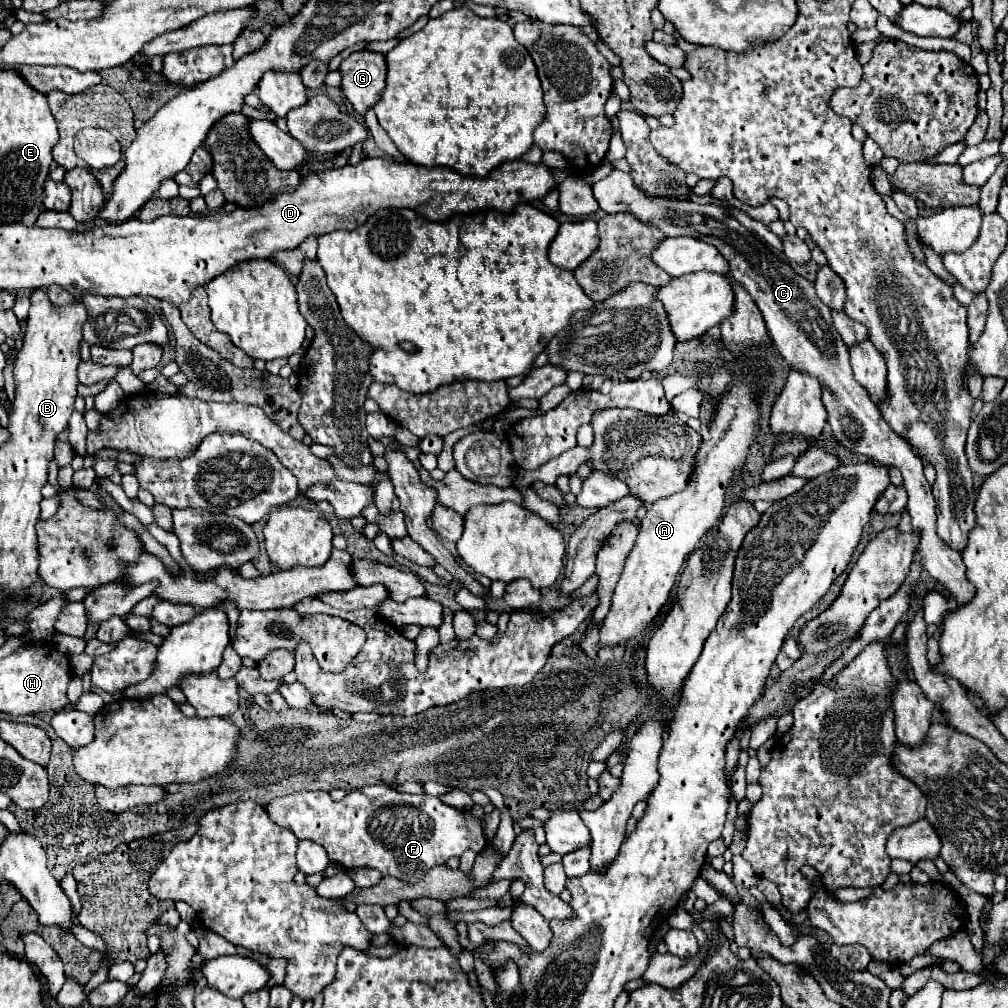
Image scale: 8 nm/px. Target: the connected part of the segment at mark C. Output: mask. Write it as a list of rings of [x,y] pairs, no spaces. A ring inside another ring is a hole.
[[[614,169],[608,177],[592,185],[594,197],[604,213],[630,213],[642,223],[656,225],[666,237],[694,237],[710,243],[720,251],[720,255],[730,265],[730,275],[740,281],[740,285],[750,293],[762,317],[766,321],[766,329],[774,339],[778,351],[786,359],[786,363],[800,371],[802,375],[812,375],[820,379],[822,385],[822,403],[828,411],[828,423],[834,431],[836,441],[858,455],[868,459],[888,463],[900,469],[904,477],[904,489],[908,491],[906,509],[912,515],[912,527],[920,535],[920,561],[924,569],[934,577],[946,591],[952,595],[956,605],[968,603],[976,589],[966,579],[966,567],[962,563],[960,553],[946,547],[942,539],[936,535],[936,503],[932,495],[932,487],[926,481],[922,469],[922,461],[912,453],[906,439],[902,439],[896,431],[888,427],[882,419],[878,407],[870,401],[866,389],[854,381],[850,369],[850,351],[840,339],[840,333],[832,325],[830,309],[816,297],[814,285],[792,271],[792,267],[776,253],[772,253],[766,245],[762,245],[746,227],[742,227],[736,219],[728,217],[724,209],[716,205],[698,205],[690,199],[668,199],[668,197],[650,197],[644,193],[628,173]]]

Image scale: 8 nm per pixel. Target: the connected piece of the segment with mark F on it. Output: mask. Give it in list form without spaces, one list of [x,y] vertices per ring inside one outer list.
[[[366,785],[362,789],[350,791],[342,801],[332,801],[324,791],[300,791],[270,801],[266,811],[274,823],[290,829],[298,839],[320,843],[332,863],[338,863],[344,869],[372,867],[382,875],[390,875],[408,883],[416,883],[428,869],[446,863],[450,857],[460,857],[466,849],[474,849],[476,853],[484,849],[482,823],[474,819],[470,811],[458,811],[432,795],[400,793],[388,785]]]

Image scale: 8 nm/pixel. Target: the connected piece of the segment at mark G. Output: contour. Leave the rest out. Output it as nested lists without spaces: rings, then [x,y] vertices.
[[[356,51],[346,57],[338,71],[342,73],[340,89],[344,97],[350,101],[352,109],[358,115],[366,115],[368,109],[380,101],[380,93],[384,89],[386,79],[386,63],[384,55],[370,51]]]

